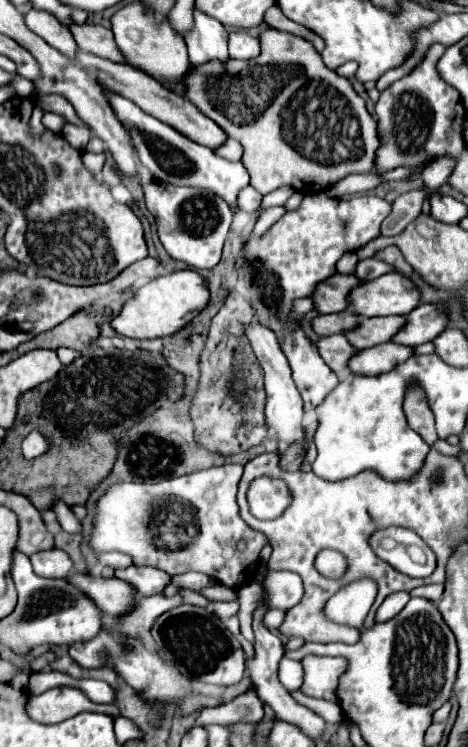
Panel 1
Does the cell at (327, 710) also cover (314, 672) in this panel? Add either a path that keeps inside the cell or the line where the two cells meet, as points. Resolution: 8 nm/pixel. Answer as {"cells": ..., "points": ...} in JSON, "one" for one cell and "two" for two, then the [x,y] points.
{"cells":"two","points":[[301,688],[307,696],[327,700],[329,702],[340,705]]}

